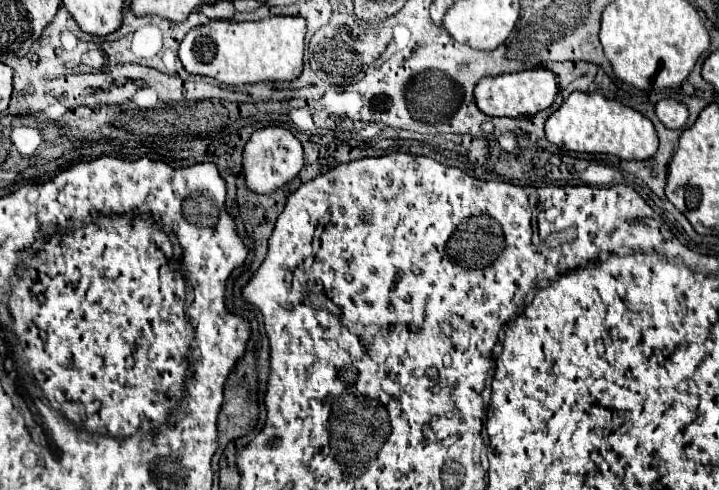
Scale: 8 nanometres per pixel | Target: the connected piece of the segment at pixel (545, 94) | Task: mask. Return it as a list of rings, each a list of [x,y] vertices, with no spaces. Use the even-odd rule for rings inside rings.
[[[546,68],[524,70],[520,74],[502,74],[494,78],[482,78],[474,88],[476,106],[486,116],[508,116],[508,118],[534,116],[536,112],[546,110],[552,106],[556,94],[558,94],[556,76]]]

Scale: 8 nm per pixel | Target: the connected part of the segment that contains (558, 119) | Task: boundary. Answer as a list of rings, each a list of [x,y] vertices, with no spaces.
[[[572,92],[572,96],[568,96],[568,100],[546,120],[546,138],[564,150],[612,154],[624,160],[648,160],[658,150],[656,130],[646,116],[596,92]]]

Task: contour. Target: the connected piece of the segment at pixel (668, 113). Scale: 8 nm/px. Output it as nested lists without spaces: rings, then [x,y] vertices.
[[[660,100],[656,104],[656,116],[666,128],[682,128],[688,120],[688,108],[676,100]]]

